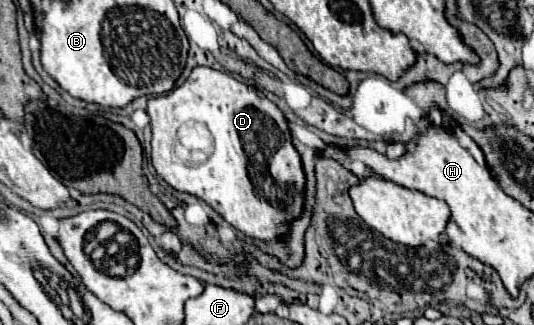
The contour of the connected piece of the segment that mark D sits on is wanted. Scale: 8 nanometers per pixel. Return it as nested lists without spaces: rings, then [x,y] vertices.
[[[196,66],[184,84],[150,98],[146,112],[152,126],[152,164],[160,178],[174,190],[194,194],[210,204],[226,222],[246,236],[276,240],[286,234],[286,222],[302,210],[302,162],[292,146],[284,114],[256,86],[246,86],[232,74]]]

